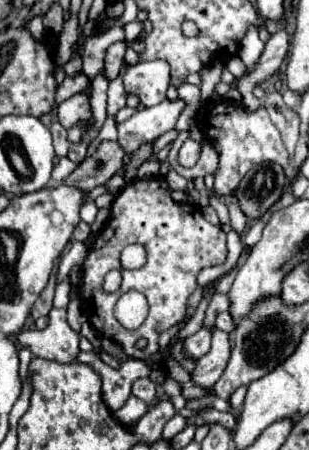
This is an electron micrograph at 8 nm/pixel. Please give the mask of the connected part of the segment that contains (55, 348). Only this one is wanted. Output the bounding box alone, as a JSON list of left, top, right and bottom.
[17,309,79,363]

